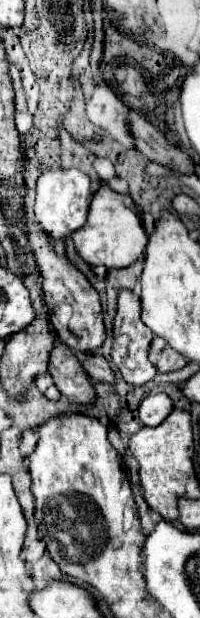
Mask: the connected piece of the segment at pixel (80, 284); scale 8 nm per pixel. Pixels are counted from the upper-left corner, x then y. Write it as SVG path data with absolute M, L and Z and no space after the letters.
M27 219L27 245L33 251L35 263L43 277L43 291L45 303L49 307L51 323L55 325L57 337L75 353L95 353L105 343L105 323L103 323L103 309L97 291L85 279L81 271L77 271L63 253L55 253L51 241L39 231L39 225Z

